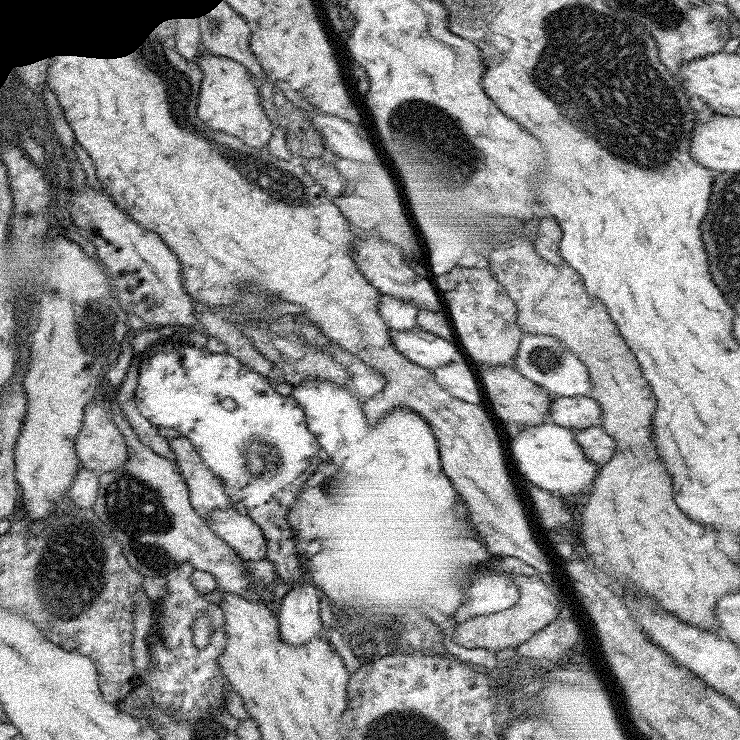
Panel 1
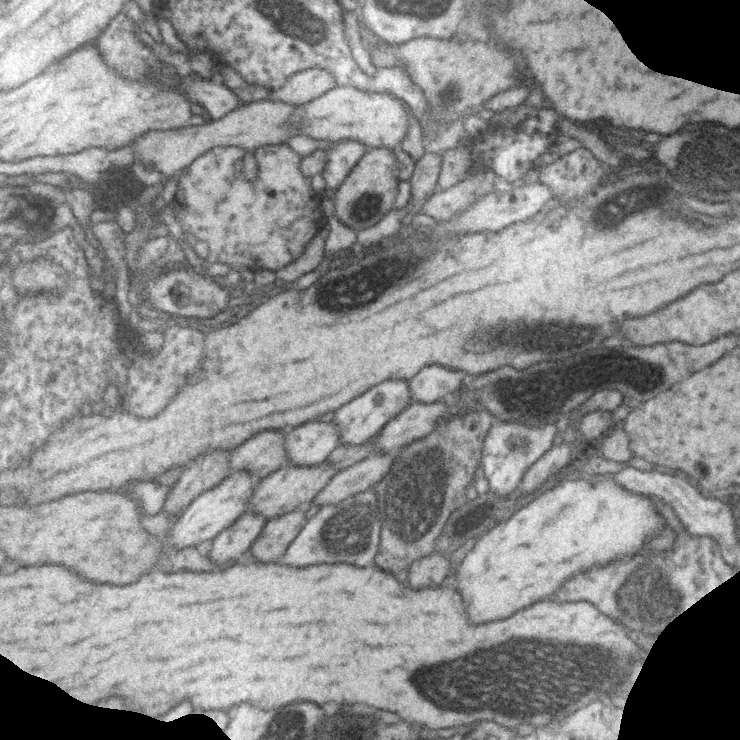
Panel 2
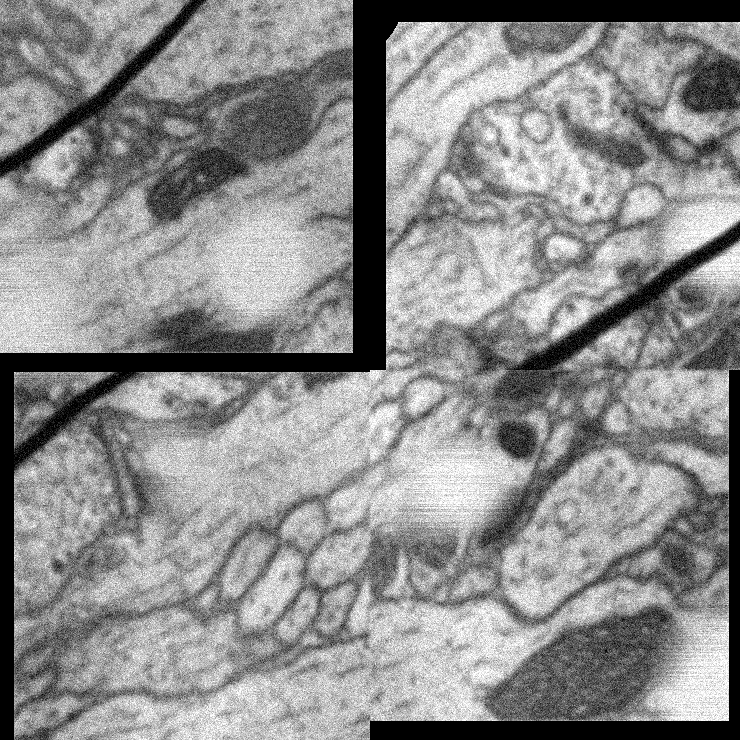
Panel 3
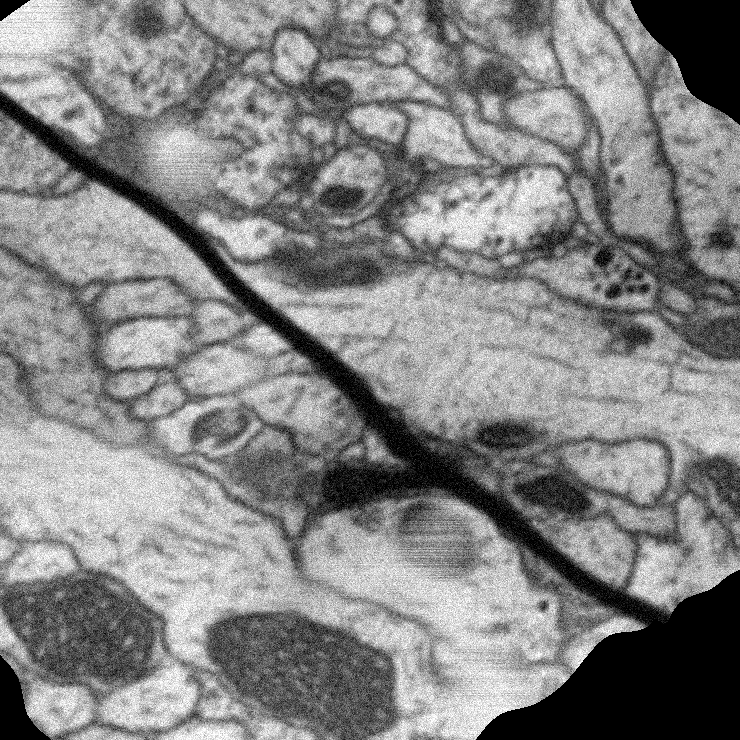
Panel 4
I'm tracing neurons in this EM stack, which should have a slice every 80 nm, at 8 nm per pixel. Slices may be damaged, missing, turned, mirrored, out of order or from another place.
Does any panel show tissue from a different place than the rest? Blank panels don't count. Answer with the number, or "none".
none

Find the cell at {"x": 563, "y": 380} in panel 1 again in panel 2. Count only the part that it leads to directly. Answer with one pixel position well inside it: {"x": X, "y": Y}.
{"x": 349, "y": 532}

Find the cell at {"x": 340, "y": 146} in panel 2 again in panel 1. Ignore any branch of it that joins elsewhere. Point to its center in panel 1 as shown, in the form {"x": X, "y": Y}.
{"x": 244, "y": 535}

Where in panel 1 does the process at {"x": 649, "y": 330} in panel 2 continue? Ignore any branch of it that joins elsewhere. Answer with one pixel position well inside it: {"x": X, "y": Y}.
{"x": 228, "y": 100}

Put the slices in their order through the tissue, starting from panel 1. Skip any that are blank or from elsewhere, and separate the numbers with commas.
1, 4, 3, 2

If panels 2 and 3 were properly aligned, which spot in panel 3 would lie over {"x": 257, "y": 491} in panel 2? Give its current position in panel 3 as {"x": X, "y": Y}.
{"x": 300, "y": 578}

